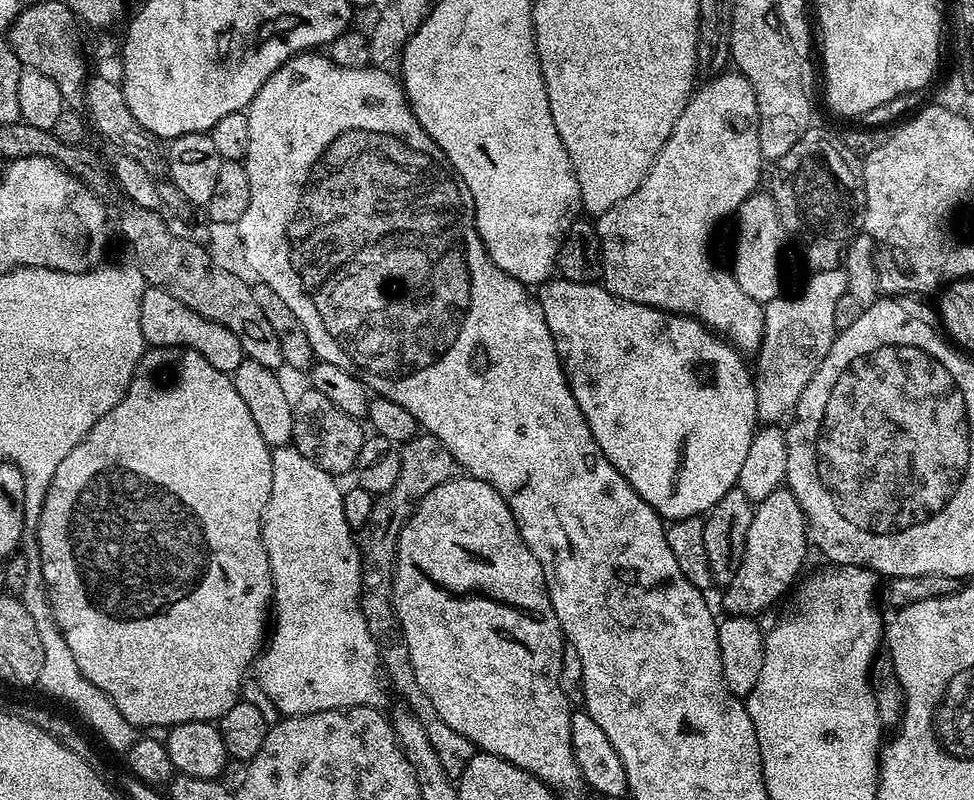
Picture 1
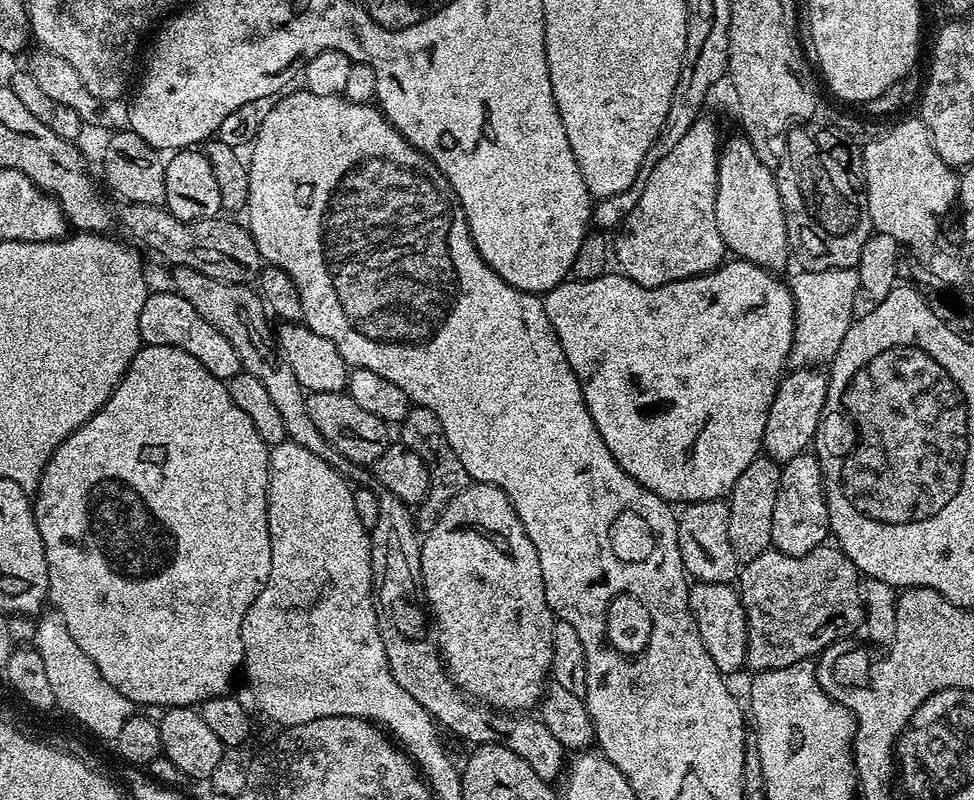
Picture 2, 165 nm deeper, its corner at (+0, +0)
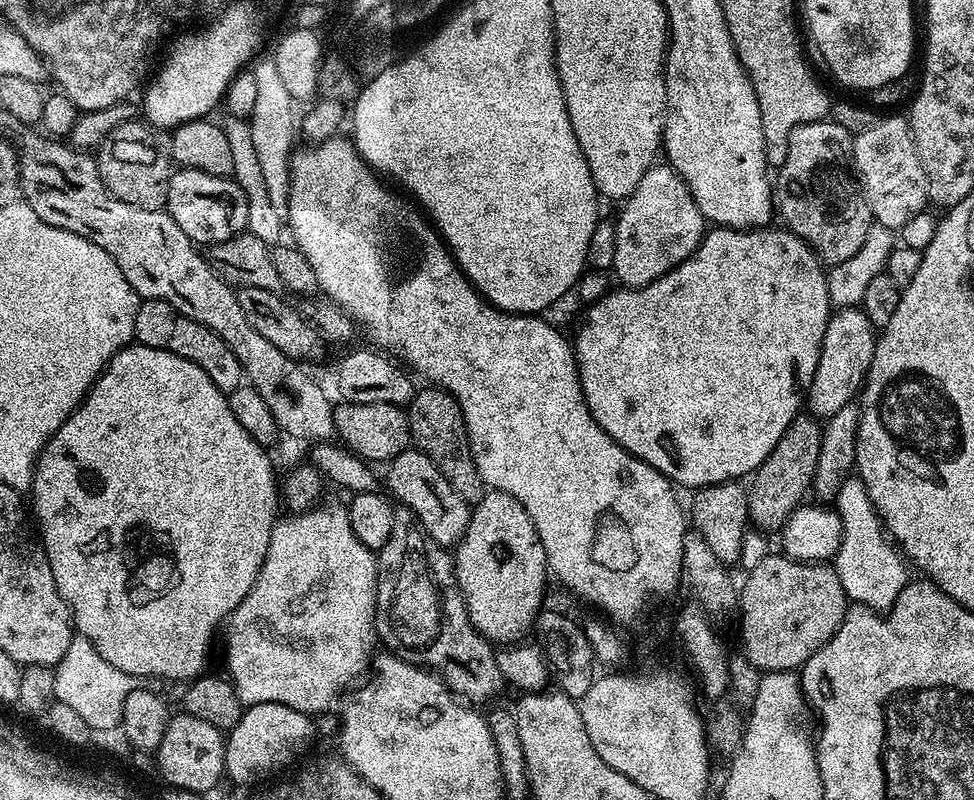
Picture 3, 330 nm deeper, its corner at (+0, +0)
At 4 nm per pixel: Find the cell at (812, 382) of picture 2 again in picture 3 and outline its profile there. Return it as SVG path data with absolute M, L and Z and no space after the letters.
M860 306L836 308L828 317L818 366L814 370L812 381L806 385L806 404L807 407L808 404L812 407L809 408L811 415L827 418L838 414L842 406L853 403L854 397L861 391L864 381L868 378L877 335L877 329Z

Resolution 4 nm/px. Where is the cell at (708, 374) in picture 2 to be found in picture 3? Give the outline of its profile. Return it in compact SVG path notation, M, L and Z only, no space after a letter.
M712 226L705 231L700 245L676 268L659 276L645 288L620 286L609 291L601 300L587 305L580 333L574 336L576 369L580 371L580 385L584 401L598 426L621 444L630 454L646 461L681 489L699 490L711 484L724 484L728 480L739 481L756 471L757 466L778 446L778 438L786 434L802 408L802 392L812 381L814 370L822 350L822 338L826 334L828 317L834 305L828 298L828 277L825 265L818 259L806 241L798 238L783 226L763 228L722 228Z

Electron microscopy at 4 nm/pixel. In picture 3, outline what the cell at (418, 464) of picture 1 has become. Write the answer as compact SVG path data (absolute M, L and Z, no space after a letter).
M424 386L415 393L406 405L408 425L412 435L412 444L417 452L425 452L438 466L442 478L454 486L454 490L470 506L475 506L484 498L486 485L480 481L478 470L474 466L472 451L468 445L468 431L464 429L462 410L456 399L443 388Z

